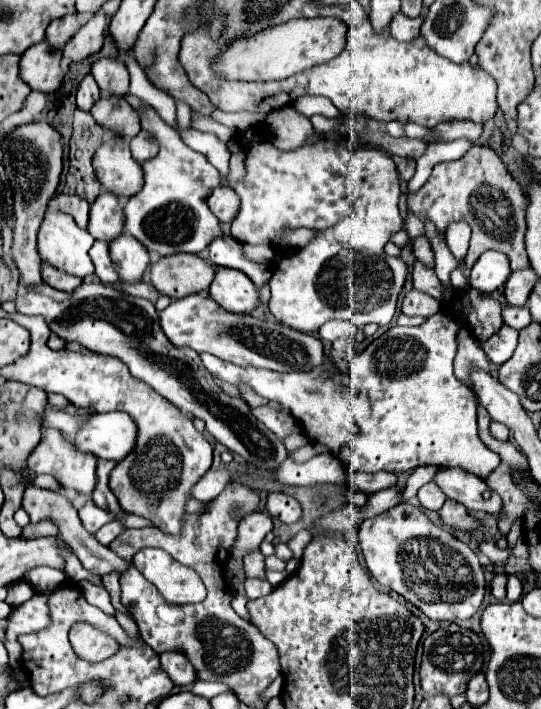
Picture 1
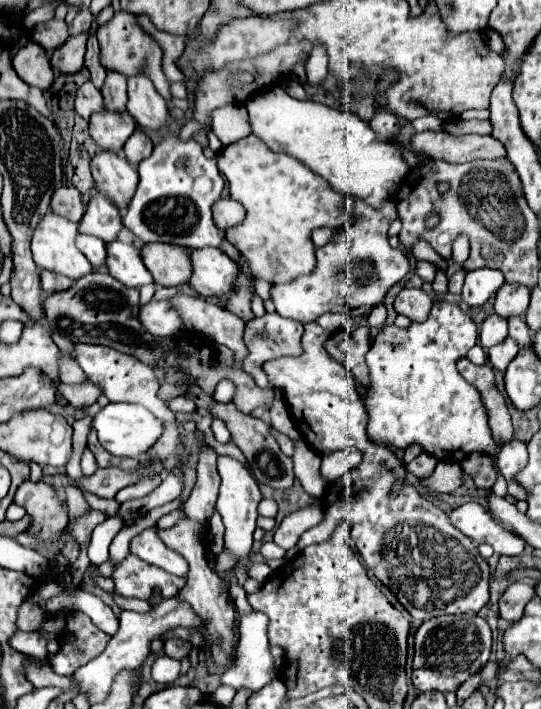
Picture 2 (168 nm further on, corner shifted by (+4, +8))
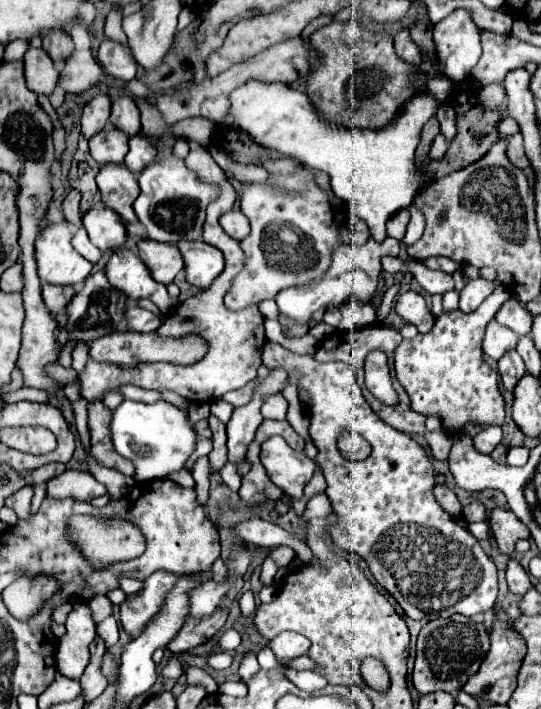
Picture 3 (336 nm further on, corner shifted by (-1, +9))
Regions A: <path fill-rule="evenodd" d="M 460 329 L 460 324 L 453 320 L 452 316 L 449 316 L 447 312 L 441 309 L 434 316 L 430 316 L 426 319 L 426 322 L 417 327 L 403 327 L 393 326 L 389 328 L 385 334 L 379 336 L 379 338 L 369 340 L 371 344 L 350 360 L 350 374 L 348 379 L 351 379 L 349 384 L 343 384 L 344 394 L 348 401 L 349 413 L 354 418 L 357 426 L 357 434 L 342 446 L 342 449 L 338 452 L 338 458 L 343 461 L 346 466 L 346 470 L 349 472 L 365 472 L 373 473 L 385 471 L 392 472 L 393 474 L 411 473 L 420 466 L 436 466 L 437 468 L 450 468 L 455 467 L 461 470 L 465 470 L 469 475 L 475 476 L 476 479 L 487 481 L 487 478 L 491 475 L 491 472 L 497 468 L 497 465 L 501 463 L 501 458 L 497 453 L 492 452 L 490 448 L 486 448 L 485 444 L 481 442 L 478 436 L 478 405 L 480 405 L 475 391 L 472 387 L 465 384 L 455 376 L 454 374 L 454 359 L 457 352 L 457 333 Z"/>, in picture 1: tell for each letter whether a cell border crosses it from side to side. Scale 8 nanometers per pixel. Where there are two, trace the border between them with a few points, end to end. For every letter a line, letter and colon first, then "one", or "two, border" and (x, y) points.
A: one

